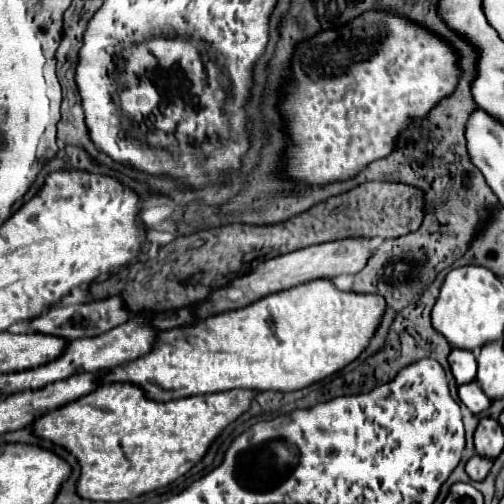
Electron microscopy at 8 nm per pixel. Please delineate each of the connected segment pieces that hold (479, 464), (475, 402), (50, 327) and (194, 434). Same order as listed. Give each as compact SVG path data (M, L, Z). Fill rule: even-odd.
M475 455L475 457L471 457L469 461L467 461L467 465L465 465L465 471L467 471L467 475L471 477L471 481L483 481L485 477L487 477L487 473L491 471L491 459L485 459L485 457L479 457L479 455Z
M477 381L467 383L467 385L461 385L459 387L459 399L467 405L467 409L471 413L477 413L477 415L483 413L491 405L491 401L487 399L487 395L483 395L483 391L479 391Z
M107 297L107 299L101 299L101 301L83 303L83 305L49 309L43 315L39 315L37 319L33 319L31 327L33 327L33 331L41 331L41 333L47 333L47 335L61 335L61 337L73 341L73 339L79 339L79 337L101 335L101 333L125 323L127 319L129 319L129 311L125 307L125 301L119 299L119 297Z
M103 383L93 393L63 405L61 409L49 411L33 423L33 431L39 437L53 441L55 445L71 451L81 463L81 477L77 483L77 493L93 501L125 501L135 499L147 491L165 487L185 475L193 465L197 465L211 443L221 435L221 431L249 411L251 403L259 391L251 389L231 389L223 393L185 397L177 401L157 403L145 397L145 391L133 383Z

